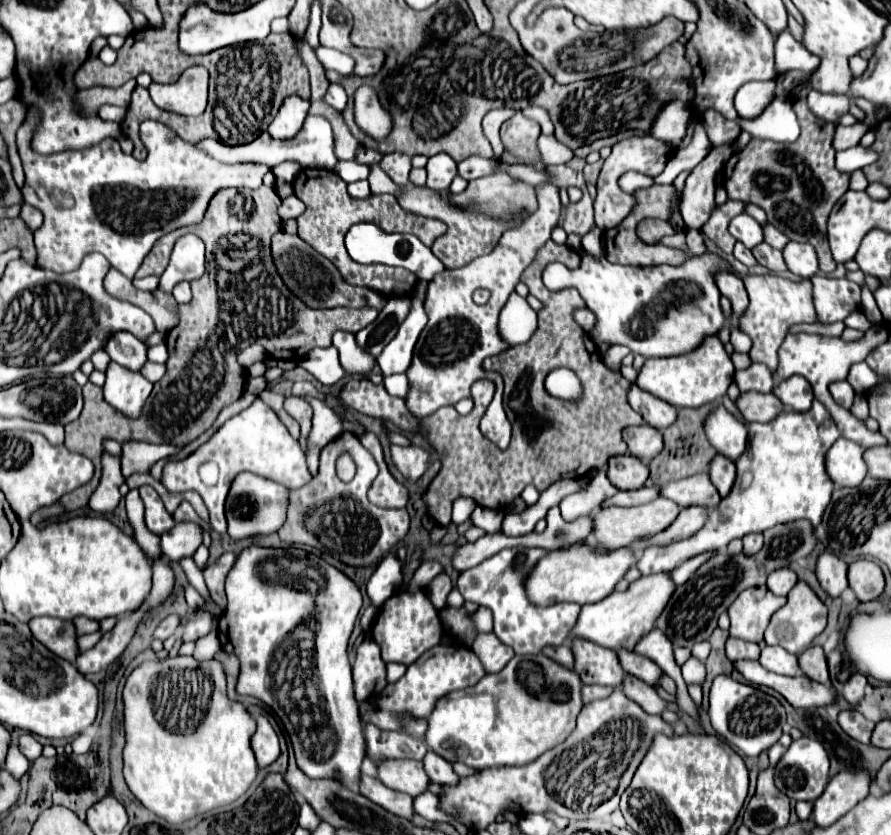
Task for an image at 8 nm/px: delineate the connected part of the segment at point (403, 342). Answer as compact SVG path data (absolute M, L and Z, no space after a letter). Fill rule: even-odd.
M422 300L412 302L412 312L408 314L408 318L404 320L404 324L400 326L396 338L382 350L380 358L378 358L378 366L382 370L384 376L388 374L400 374L406 372L412 360L412 350L414 344L420 336L420 332L426 326L426 314L424 314L424 306Z

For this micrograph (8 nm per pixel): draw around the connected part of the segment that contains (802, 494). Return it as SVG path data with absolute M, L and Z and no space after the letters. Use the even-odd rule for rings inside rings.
M814 400L808 412L800 414L784 410L770 422L750 422L748 434L748 448L736 458L734 486L710 514L710 522L688 540L680 540L664 548L646 548L636 562L642 576L672 572L686 558L708 550L724 550L730 540L742 538L750 532L762 532L780 522L806 518L812 522L812 526L820 524L834 490L834 484L824 468L824 454L828 446L840 438L828 410Z

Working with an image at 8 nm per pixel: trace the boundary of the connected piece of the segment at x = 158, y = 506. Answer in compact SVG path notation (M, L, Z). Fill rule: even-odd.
M140 486L138 490L140 490L140 496L142 496L144 506L146 506L146 526L148 526L148 530L155 534L168 532L176 522L166 512L166 508L164 508L160 496L156 494L156 490L152 486Z

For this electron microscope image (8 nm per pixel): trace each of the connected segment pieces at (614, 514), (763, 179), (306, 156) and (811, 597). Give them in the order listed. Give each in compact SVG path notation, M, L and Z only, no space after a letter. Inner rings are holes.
M662 496L656 498L654 502L642 504L642 506L628 506L628 508L626 506L608 506L592 516L592 538L602 548L622 548L634 540L642 540L646 536L652 536L652 534L664 530L666 526L670 526L670 522L674 522L678 512L680 512L680 506Z
M796 100L794 106L802 126L800 138L794 144L782 144L782 146L778 146L772 140L752 138L752 142L746 146L746 158L752 158L752 164L742 162L746 158L744 154L738 154L738 162L732 168L732 174L726 176L724 188L728 186L728 196L732 200L752 202L760 206L766 212L768 222L772 222L790 240L812 244L818 254L820 272L830 274L834 272L836 262L830 254L830 246L826 246L826 220L832 206L848 190L850 176L840 174L834 166L836 150L832 148L832 136L836 124L824 122L818 116L814 116L804 100ZM794 154L800 156L802 160L794 160Z
M306 116L306 122L302 126L302 130L290 138L290 140L274 140L268 132L262 132L256 140L248 142L248 144L236 144L236 146L228 146L222 144L220 140L214 138L204 138L198 144L194 144L198 150L206 152L208 156L212 156L214 160L222 162L222 164L244 164L244 162L256 162L256 164L264 164L270 170L274 166L278 166L280 162L292 160L298 162L304 168L324 168L324 170L332 170L338 162L338 158L334 156L334 132L330 128L330 122L322 116Z
M798 580L796 586L788 594L788 602L778 612L774 612L770 624L764 632L764 640L770 646L782 646L784 650L788 650L792 654L800 654L812 644L812 640L824 628L826 628L826 606L824 606L824 602L814 594L814 590L804 580Z

